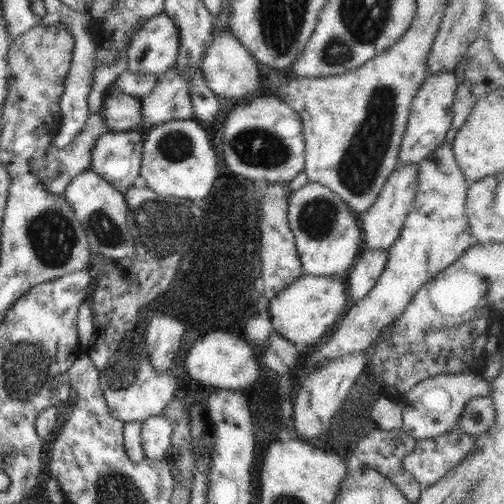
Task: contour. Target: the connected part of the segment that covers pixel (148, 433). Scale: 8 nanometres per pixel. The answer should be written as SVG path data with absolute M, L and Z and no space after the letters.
M160 413L141 422L143 454L156 461L165 459L166 452L173 444L172 424Z

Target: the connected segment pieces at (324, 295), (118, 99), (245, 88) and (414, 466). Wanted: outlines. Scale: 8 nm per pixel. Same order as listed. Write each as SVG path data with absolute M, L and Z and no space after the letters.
M305 273L269 300L272 326L280 336L303 348L318 344L334 330L334 322L344 316L348 300L346 281L334 276L314 276Z
M114 83L108 87L107 97L103 99L101 108L102 115L106 119L106 126L110 131L130 131L139 128L142 124L142 104L140 100L115 89L113 85Z
M222 31L206 44L206 54L202 58L202 73L206 86L228 102L242 102L255 96L260 88L262 65L250 55L250 52L231 34Z
M455 429L441 434L436 438L417 440L414 450L404 456L402 469L410 472L422 488L438 483L440 478L455 468L475 448L475 437L466 434L464 431Z

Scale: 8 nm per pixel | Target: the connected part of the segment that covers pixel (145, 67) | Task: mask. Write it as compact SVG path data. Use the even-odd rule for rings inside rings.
M166 13L151 17L139 28L128 50L128 73L156 74L172 69L180 48L180 32Z

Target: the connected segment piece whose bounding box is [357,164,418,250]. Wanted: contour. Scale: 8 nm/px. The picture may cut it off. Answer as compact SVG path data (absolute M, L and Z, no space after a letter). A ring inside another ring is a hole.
M398 165L394 172L384 183L383 189L378 193L374 204L360 218L360 228L363 232L364 249L389 249L396 242L397 236L402 230L405 218L411 208L414 208L414 199L417 191L418 165Z

